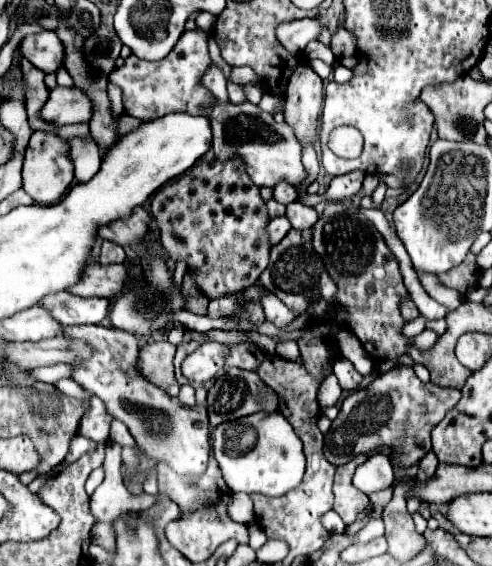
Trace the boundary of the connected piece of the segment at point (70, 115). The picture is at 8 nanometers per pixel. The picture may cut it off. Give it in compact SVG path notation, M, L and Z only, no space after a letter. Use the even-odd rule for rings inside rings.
M56 87L50 91L40 117L56 127L68 123L88 123L92 117L92 103L78 87Z

